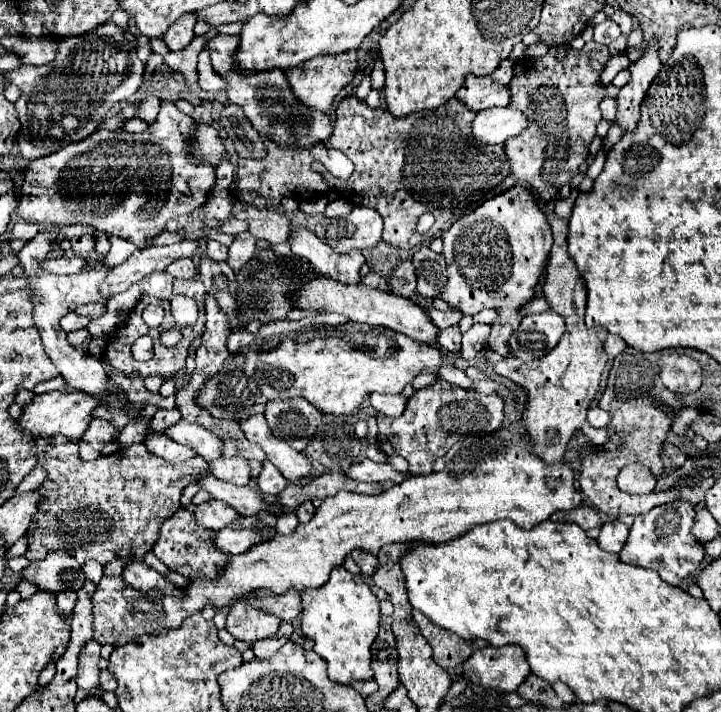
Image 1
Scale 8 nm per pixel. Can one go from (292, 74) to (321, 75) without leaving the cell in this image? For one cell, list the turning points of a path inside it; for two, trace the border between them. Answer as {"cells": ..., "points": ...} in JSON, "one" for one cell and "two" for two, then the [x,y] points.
{"cells":"one","points":[[305,83]]}

